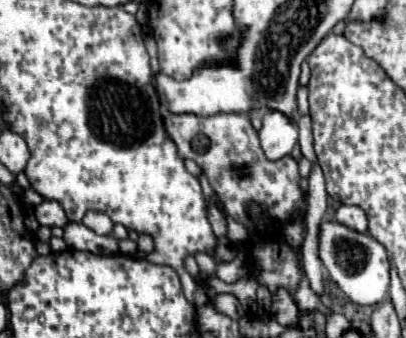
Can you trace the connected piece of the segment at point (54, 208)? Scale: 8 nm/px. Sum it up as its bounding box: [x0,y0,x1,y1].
[35,200,67,228]

